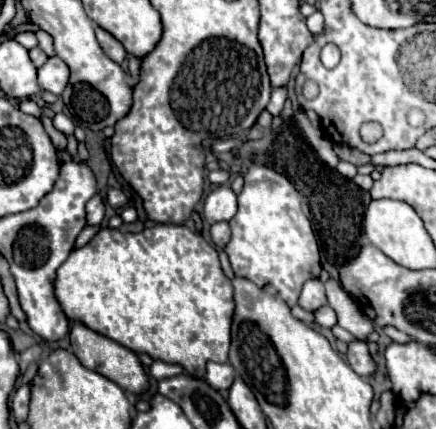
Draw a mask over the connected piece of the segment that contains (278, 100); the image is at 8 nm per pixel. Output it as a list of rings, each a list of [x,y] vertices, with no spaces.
[[[272,89],[272,99],[270,99],[266,111],[268,111],[272,117],[280,115],[280,111],[282,111],[282,107],[284,107],[284,101],[286,101],[286,89]]]

